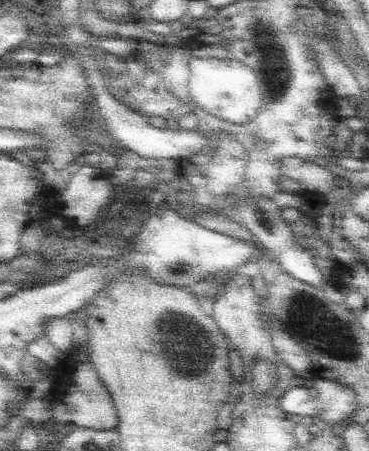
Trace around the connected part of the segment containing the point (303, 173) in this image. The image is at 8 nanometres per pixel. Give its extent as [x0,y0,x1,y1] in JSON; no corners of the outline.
[282,157,339,195]

